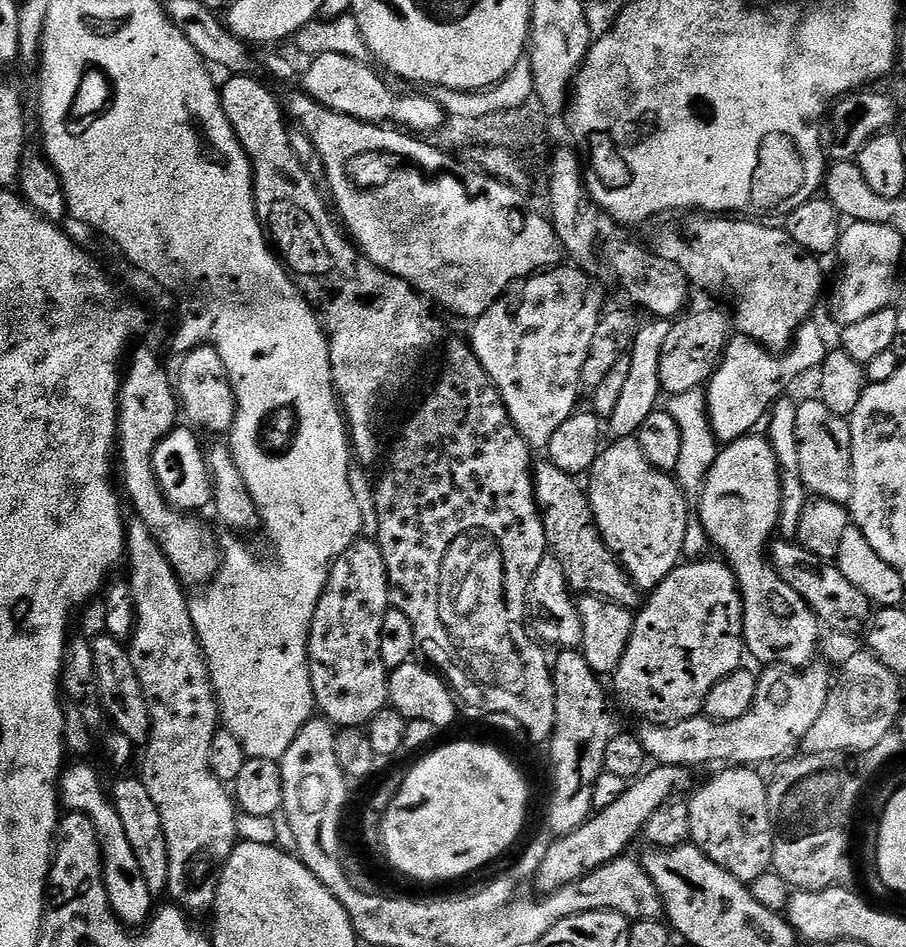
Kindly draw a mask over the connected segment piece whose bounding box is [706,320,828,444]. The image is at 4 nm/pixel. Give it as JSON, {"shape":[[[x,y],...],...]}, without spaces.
{"shape":[[[809,320],[796,332],[792,347],[776,355],[754,342],[748,336],[733,335],[725,348],[712,379],[706,386],[708,416],[717,441],[732,443],[749,435],[761,419],[769,413],[772,405],[783,397],[800,376],[817,371],[828,353],[824,336],[815,321]]]}

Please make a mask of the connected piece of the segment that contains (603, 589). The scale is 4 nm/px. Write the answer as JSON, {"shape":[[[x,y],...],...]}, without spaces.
{"shape":[[[551,462],[537,463],[534,468],[536,505],[544,517],[544,533],[551,555],[562,566],[569,589],[576,594],[601,596],[623,608],[635,609],[638,589],[620,565],[616,555],[608,549],[596,525],[588,493],[575,476],[558,470]]]}

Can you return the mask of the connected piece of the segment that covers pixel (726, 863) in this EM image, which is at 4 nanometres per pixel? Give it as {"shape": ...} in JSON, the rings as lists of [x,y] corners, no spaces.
{"shape":[[[724,766],[709,784],[704,784],[692,800],[687,801],[690,814],[690,840],[696,845],[710,862],[714,862],[722,870],[726,870],[736,880],[751,882],[758,878],[758,874],[772,868],[772,851],[774,838],[772,837],[772,823],[768,809],[768,785],[765,777],[760,777],[752,766]]]}

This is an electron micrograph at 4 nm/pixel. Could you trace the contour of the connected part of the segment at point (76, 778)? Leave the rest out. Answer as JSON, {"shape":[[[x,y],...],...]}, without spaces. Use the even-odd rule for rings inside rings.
{"shape":[[[76,762],[76,765],[65,767],[58,781],[58,800],[68,812],[77,812],[88,816],[96,831],[96,841],[100,847],[100,861],[104,867],[104,885],[106,898],[112,907],[113,916],[129,929],[136,930],[153,915],[152,903],[154,897],[150,886],[146,886],[146,878],[142,874],[142,865],[126,839],[126,829],[122,827],[122,818],[111,802],[106,784],[100,781],[100,776],[88,765],[88,762]]]}

